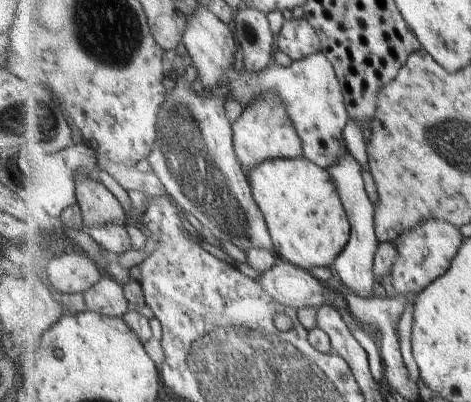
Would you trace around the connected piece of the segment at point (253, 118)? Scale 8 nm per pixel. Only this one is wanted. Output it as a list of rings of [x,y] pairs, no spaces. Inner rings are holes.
[[[265,94],[264,98],[257,98],[245,107],[241,119],[233,125],[234,148],[239,161],[248,172],[253,166],[273,158],[303,158],[305,155],[304,143],[294,126],[281,98],[275,94]]]

